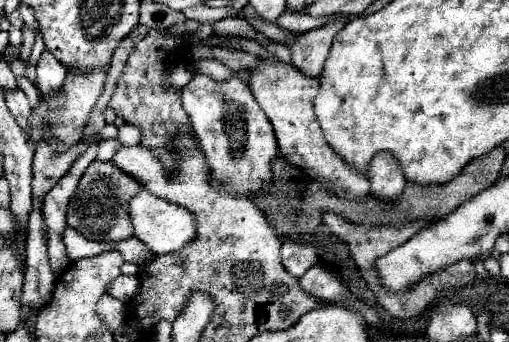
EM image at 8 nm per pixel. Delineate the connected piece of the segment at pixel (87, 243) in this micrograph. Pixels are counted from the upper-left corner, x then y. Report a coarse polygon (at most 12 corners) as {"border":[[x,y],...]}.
{"border":[[66,227],[64,245],[70,263],[108,249],[120,251],[118,243],[86,239]]}

